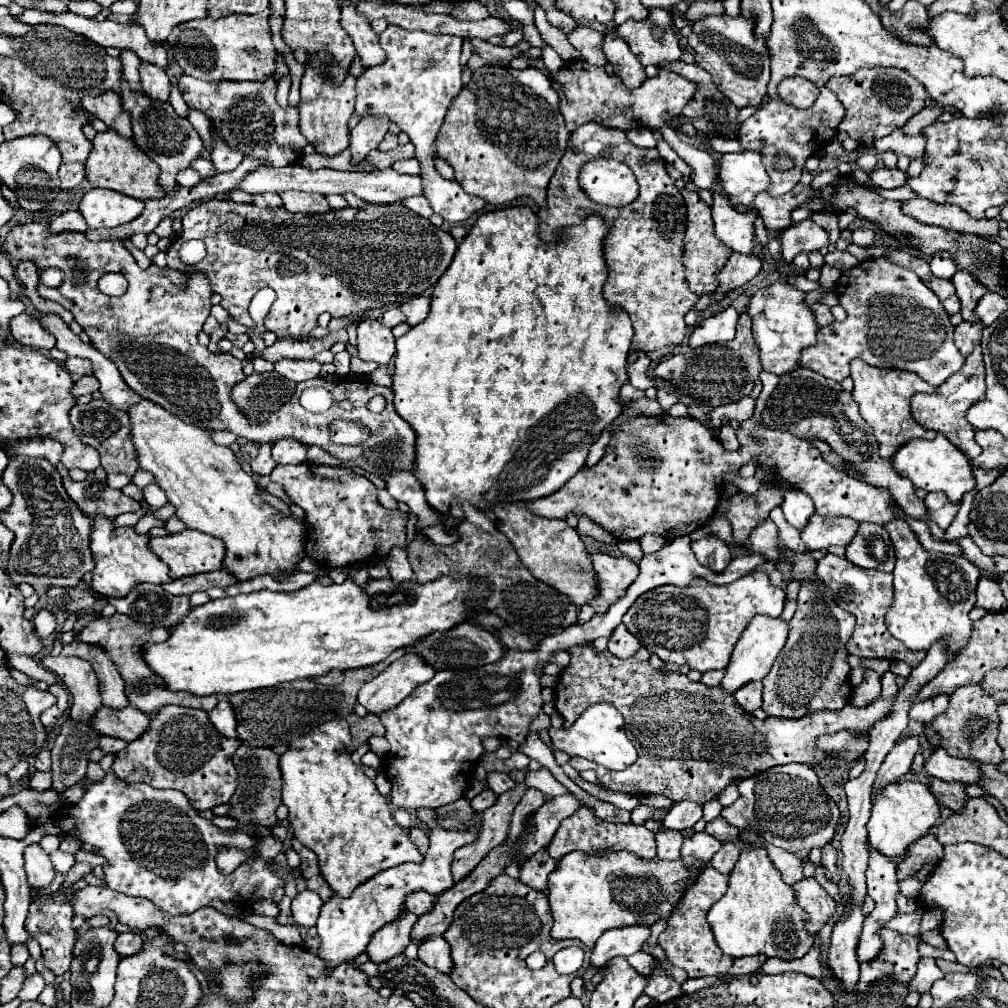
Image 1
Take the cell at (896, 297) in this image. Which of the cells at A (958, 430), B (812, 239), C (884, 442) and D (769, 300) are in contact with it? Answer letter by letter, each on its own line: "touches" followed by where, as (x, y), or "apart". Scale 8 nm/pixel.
A: touches (952, 373)
B: apart
C: touches (890, 367)
D: touches (808, 346)

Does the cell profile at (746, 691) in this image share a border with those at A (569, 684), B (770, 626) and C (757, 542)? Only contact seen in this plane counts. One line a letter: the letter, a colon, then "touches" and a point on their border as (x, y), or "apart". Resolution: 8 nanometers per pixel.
A: touches (740, 705)
B: touches (746, 683)
C: touches (762, 694)

